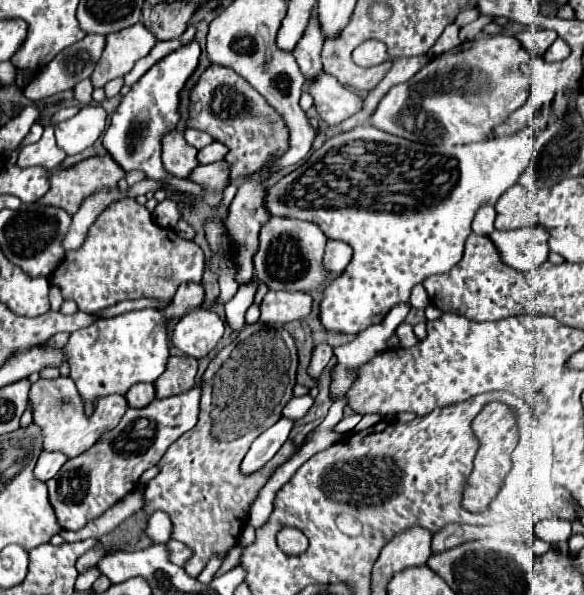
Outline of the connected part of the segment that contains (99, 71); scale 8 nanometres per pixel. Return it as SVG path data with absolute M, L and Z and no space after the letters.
M144 23L132 25L106 37L106 49L92 73L94 87L104 87L116 77L124 77L138 59L146 57L154 47L156 37Z

